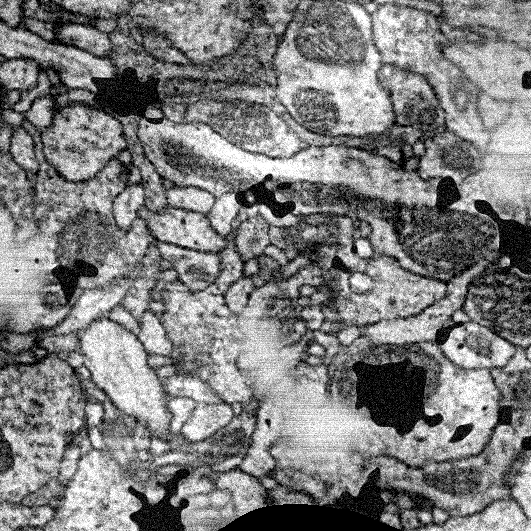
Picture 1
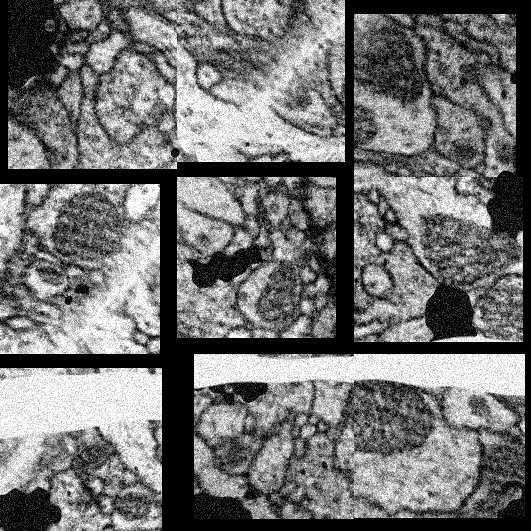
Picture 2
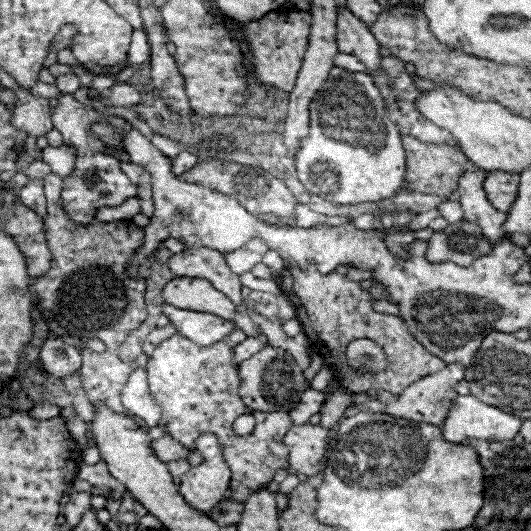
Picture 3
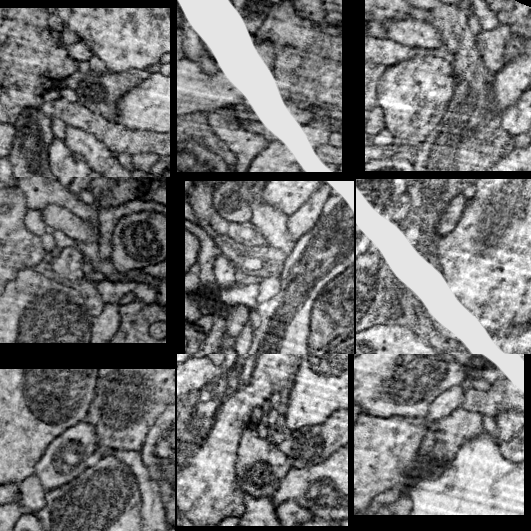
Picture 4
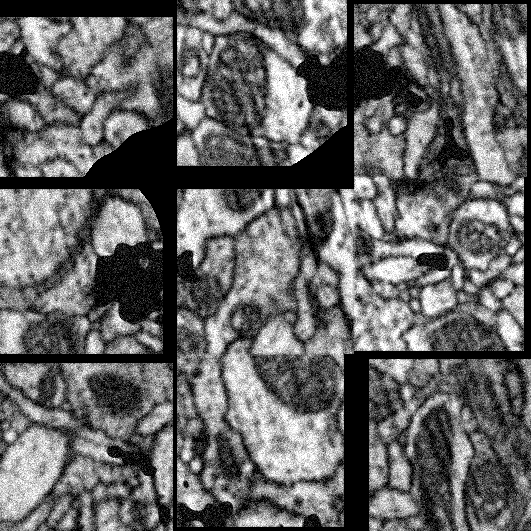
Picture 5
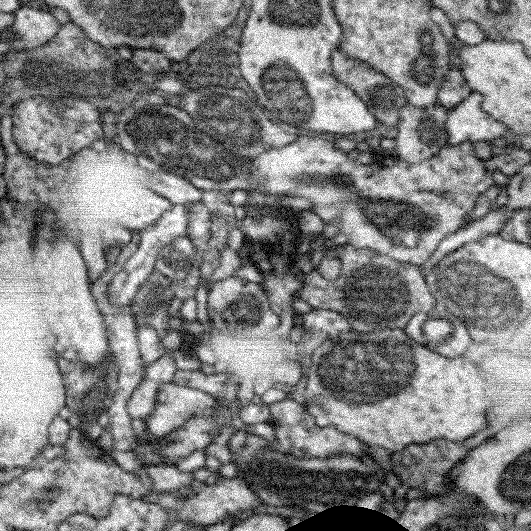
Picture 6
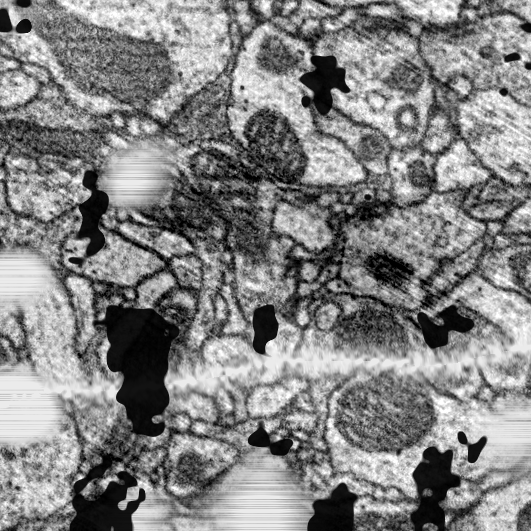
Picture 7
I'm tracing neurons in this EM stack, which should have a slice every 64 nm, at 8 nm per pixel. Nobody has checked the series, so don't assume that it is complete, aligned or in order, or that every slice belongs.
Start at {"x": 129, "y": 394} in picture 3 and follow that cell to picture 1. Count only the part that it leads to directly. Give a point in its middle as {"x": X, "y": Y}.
{"x": 151, "y": 334}

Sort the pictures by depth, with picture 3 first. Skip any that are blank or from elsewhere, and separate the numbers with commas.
3, 2, 1, 5, 4, 6, 7

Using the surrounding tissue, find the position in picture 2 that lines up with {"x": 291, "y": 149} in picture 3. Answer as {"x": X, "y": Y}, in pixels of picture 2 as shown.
{"x": 328, "y": 64}

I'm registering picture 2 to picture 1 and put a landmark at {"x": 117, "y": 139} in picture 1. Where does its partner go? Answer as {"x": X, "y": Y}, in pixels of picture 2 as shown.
{"x": 165, "y": 106}

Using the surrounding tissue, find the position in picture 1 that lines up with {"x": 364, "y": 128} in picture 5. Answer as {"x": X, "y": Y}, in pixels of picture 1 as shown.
{"x": 358, "y": 294}

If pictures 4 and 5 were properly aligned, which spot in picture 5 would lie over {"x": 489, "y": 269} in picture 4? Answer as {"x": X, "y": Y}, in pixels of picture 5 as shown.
{"x": 16, "y": 240}

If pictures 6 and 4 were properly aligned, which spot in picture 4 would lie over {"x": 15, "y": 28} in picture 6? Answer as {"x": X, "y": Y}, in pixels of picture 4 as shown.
{"x": 524, "y": 87}

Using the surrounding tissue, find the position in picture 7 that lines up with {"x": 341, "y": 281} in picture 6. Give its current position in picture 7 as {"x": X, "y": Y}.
{"x": 336, "y": 334}

